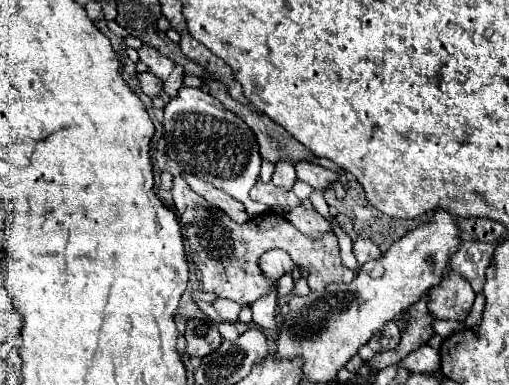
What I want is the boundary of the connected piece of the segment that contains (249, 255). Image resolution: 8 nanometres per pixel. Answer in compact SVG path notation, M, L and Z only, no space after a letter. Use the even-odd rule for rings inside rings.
M183 176L173 178L171 194L173 194L175 212L179 216L187 254L193 260L193 264L197 264L197 268L201 270L203 292L211 292L219 298L231 298L241 306L251 306L257 298L261 298L271 290L269 280L263 276L257 264L259 256L271 248L281 248L289 252L289 256L299 266L309 270L309 288L313 292L323 292L325 286L331 282L347 284L355 276L347 266L343 266L339 258L337 236L333 232L313 242L305 234L301 234L289 220L275 214L273 210L269 214L259 214L247 220L245 224L237 224L225 212L213 208L205 198L193 192L189 184L183 180Z

